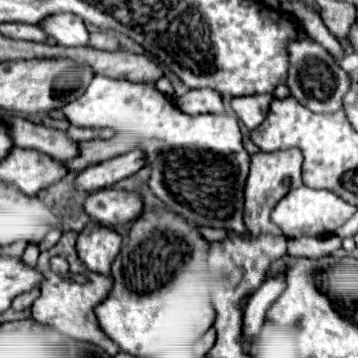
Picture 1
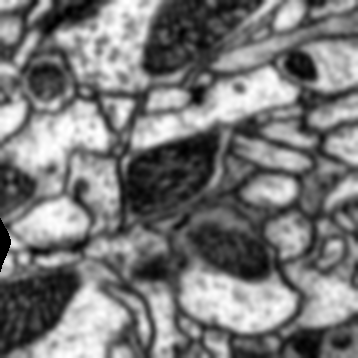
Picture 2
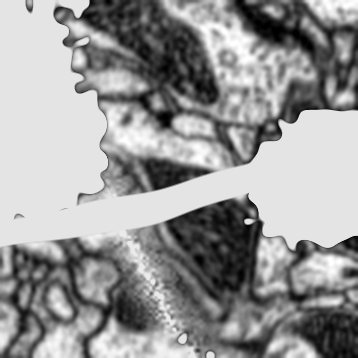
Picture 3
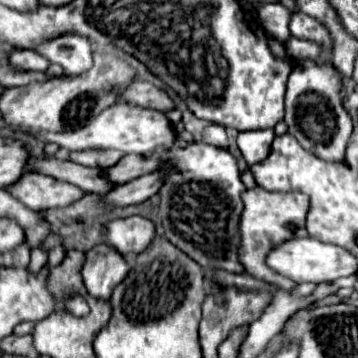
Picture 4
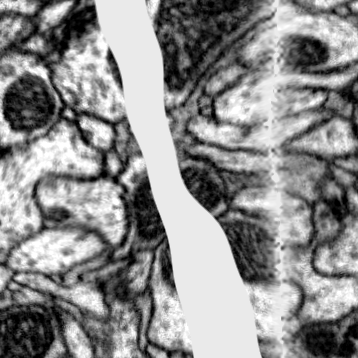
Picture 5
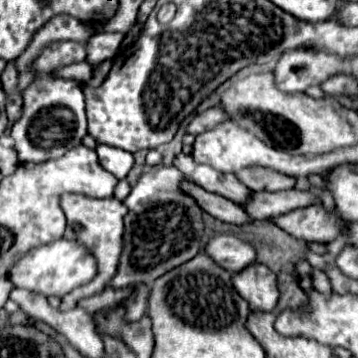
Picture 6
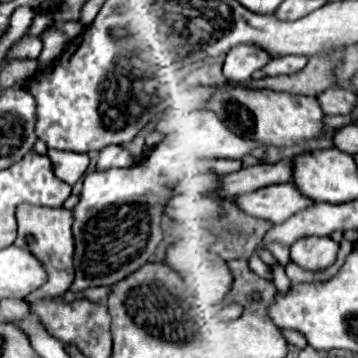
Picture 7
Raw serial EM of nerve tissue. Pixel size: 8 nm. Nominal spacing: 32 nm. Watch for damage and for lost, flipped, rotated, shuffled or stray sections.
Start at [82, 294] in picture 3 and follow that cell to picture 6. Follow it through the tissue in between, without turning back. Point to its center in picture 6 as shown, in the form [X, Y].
[257, 283]

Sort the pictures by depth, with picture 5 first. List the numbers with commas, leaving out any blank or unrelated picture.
5, 6, 4, 7, 1, 2, 3

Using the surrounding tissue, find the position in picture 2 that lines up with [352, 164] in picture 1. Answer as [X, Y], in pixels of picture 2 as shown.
[19, 171]

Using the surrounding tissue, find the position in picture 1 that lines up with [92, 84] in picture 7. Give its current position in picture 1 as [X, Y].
[219, 24]

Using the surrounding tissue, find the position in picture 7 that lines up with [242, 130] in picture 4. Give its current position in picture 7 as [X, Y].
[83, 152]

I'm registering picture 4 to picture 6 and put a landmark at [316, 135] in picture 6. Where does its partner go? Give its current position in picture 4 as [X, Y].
[49, 111]

